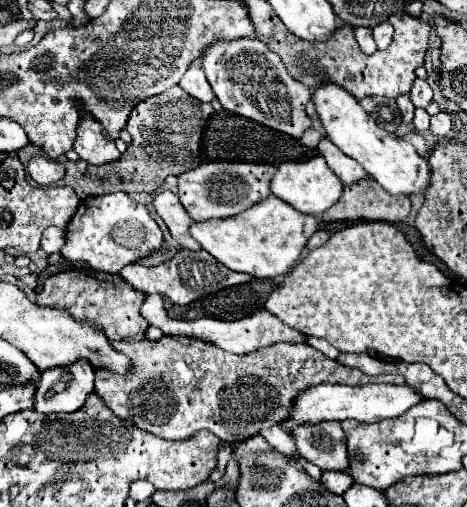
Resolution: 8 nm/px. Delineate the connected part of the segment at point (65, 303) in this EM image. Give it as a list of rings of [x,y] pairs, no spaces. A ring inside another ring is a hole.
[[[77,269],[61,271],[57,275],[51,275],[45,281],[41,293],[37,295],[39,305],[65,307],[65,309],[69,309],[73,313],[75,319],[99,325],[111,341],[133,339],[133,337],[143,335],[147,331],[149,323],[141,315],[143,301],[145,301],[145,293],[133,289],[119,275],[105,275],[105,273],[77,271]]]

